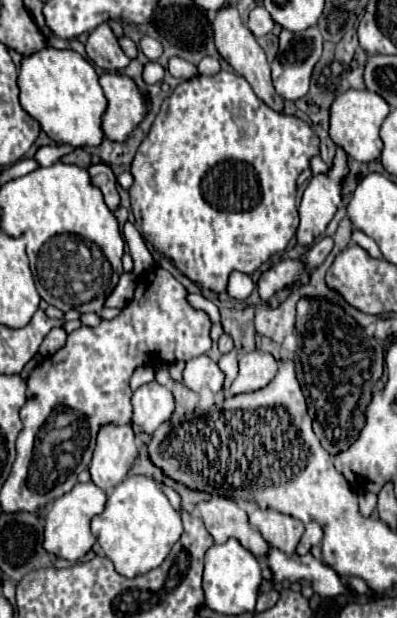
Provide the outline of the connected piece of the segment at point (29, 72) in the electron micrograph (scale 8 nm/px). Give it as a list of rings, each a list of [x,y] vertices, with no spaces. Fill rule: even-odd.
[[[45,47],[33,57],[25,57],[19,69],[21,107],[39,121],[41,129],[55,141],[71,147],[97,147],[105,139],[101,121],[107,111],[107,99],[99,85],[93,65],[75,51]]]

